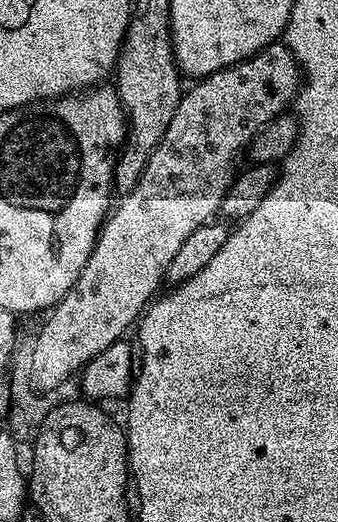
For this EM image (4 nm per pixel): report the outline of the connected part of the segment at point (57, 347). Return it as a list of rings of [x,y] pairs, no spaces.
[[[277,40],[245,62],[214,72],[181,93],[178,108],[174,108],[174,116],[170,120],[170,128],[166,128],[166,136],[162,136],[154,148],[138,184],[134,184],[132,191],[119,199],[117,206],[115,203],[100,228],[84,271],[70,292],[66,292],[64,299],[57,302],[45,317],[49,318],[45,320],[32,346],[32,363],[28,366],[32,373],[31,385],[37,391],[58,389],[72,373],[75,375],[83,371],[91,358],[125,337],[128,325],[132,321],[133,325],[153,301],[160,281],[165,281],[170,260],[174,260],[178,248],[186,244],[190,232],[217,217],[222,200],[238,174],[236,157],[249,149],[252,138],[267,122],[293,105],[301,81],[302,71],[296,64],[295,56],[283,41]]]

